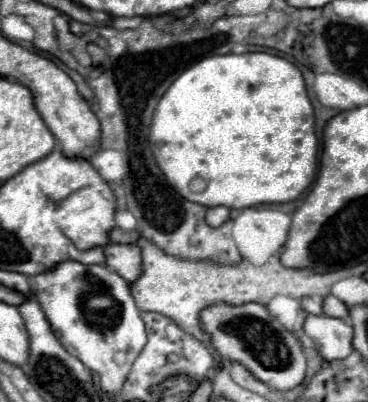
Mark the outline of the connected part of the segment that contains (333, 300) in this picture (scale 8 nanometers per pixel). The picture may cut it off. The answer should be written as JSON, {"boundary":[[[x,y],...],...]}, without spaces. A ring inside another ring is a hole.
{"boundary":[[[328,295],[324,299],[324,313],[330,315],[330,317],[340,317],[340,319],[348,319],[350,317],[350,311],[348,307],[334,295]]]}

